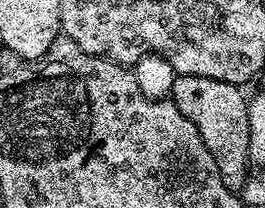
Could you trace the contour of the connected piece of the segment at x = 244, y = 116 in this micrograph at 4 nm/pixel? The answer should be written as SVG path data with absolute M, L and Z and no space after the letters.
M194 75L173 76L173 103L199 129L199 137L203 137L203 145L215 157L215 165L223 177L223 185L229 191L240 192L249 176L249 104L247 95L236 83L215 81L211 77L195 77Z

